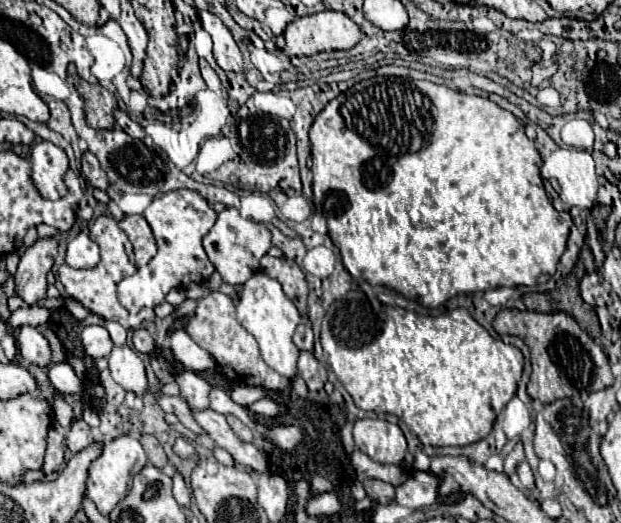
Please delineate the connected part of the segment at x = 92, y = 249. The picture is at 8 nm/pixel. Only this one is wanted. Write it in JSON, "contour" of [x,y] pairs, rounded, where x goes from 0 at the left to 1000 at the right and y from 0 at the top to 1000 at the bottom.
{"contour":[[[129,446],[110,465],[110,484],[106,484],[106,503],[119,514],[142,514],[161,499],[158,468],[142,453],[142,446]]]}

